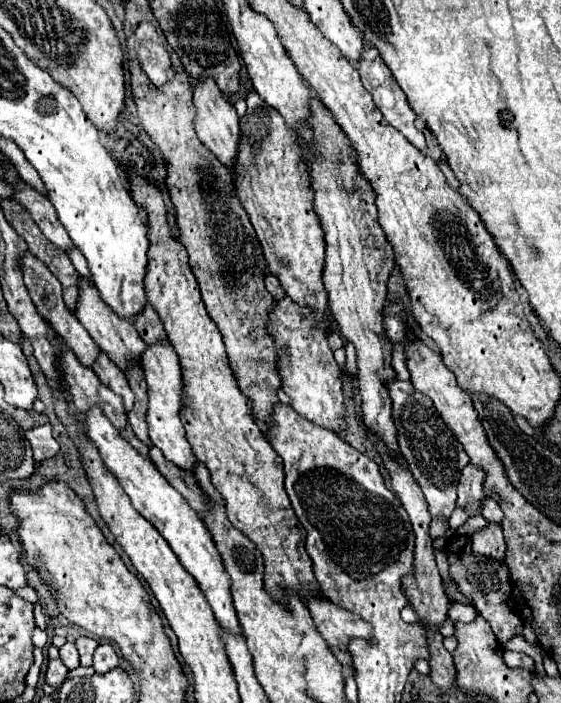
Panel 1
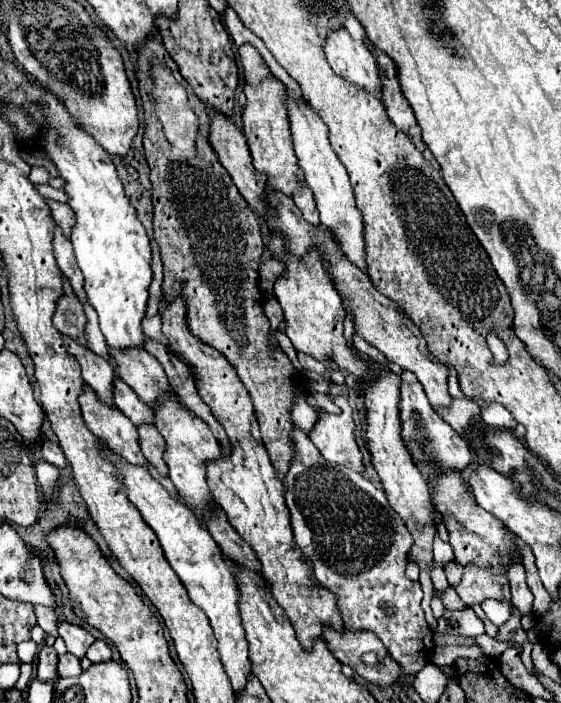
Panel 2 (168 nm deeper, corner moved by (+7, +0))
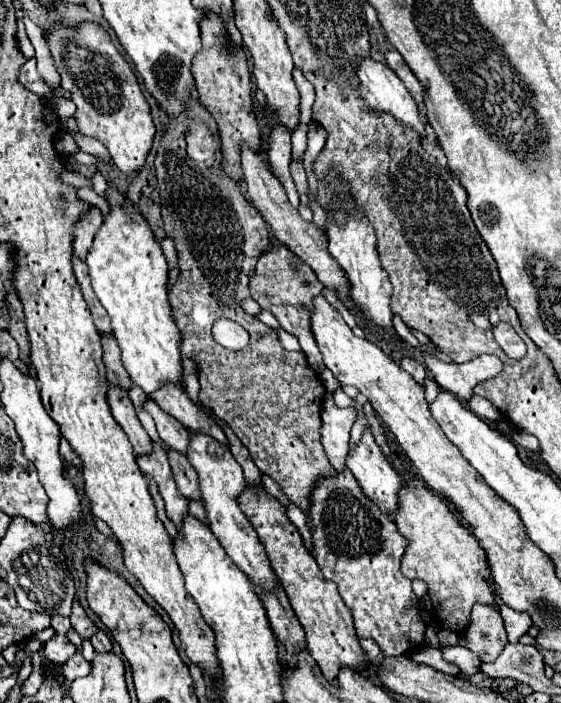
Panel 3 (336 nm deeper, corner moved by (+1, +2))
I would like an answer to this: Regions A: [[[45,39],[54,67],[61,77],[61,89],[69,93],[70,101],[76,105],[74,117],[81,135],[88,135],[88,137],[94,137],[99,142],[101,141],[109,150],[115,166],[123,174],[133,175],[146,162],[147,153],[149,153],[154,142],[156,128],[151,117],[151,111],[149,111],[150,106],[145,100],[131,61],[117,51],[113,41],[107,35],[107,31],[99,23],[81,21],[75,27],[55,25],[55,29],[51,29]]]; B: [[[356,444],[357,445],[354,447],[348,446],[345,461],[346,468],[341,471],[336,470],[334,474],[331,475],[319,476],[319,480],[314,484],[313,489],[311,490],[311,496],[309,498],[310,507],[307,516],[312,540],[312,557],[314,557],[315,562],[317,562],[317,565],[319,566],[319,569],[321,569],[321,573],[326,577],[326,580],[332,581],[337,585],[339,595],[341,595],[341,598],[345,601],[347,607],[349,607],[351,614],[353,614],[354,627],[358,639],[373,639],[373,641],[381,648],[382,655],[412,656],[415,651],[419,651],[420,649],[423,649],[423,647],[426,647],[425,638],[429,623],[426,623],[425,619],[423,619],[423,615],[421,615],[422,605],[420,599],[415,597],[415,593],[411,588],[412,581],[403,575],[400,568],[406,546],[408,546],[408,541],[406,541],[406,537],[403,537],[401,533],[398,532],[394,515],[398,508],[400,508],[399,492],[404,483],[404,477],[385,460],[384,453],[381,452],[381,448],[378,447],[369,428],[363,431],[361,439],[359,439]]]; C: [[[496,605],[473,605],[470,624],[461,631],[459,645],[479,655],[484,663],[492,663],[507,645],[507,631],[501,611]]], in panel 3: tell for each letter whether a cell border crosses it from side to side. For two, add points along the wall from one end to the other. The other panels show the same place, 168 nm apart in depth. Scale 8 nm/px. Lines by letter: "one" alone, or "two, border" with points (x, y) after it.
A: one
B: two, border (346, 467), (353, 475), (360, 489), (382, 511), (393, 516)
C: one

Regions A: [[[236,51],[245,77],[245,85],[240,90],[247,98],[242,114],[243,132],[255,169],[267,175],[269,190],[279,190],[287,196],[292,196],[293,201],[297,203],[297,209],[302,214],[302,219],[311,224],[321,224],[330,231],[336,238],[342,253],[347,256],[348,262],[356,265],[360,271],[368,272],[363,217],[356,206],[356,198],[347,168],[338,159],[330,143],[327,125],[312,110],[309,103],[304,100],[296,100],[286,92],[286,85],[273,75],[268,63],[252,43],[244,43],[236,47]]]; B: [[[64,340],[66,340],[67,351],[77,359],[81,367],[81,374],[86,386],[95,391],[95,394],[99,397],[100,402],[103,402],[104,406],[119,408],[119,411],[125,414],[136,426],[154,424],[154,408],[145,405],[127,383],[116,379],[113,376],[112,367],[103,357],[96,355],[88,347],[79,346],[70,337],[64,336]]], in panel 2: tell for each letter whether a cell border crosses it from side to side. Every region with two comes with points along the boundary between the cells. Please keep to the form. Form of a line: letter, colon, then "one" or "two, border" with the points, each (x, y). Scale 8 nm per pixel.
A: two, border (288, 94), (285, 105), (294, 155), (305, 186), (314, 199), (320, 223)
B: two, border (115, 378), (113, 381), (113, 402), (116, 406)

